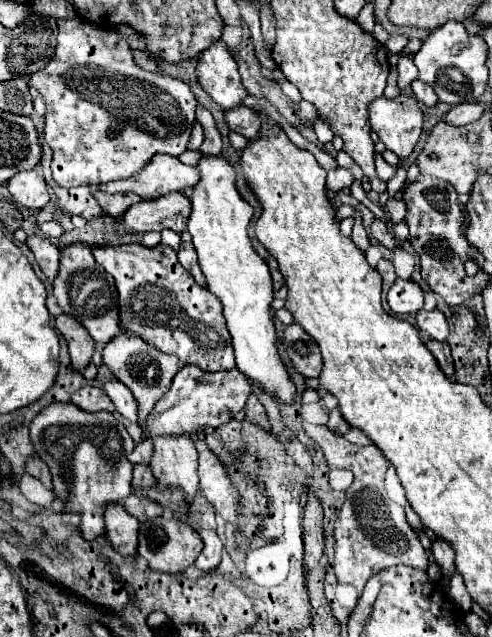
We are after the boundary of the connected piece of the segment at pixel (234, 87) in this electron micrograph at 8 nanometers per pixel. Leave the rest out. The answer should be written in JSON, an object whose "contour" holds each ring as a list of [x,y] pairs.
{"contour":[[[224,42],[212,44],[210,48],[206,48],[206,52],[200,54],[200,64],[196,72],[202,88],[224,110],[240,106],[248,96],[238,74],[238,64]]]}

